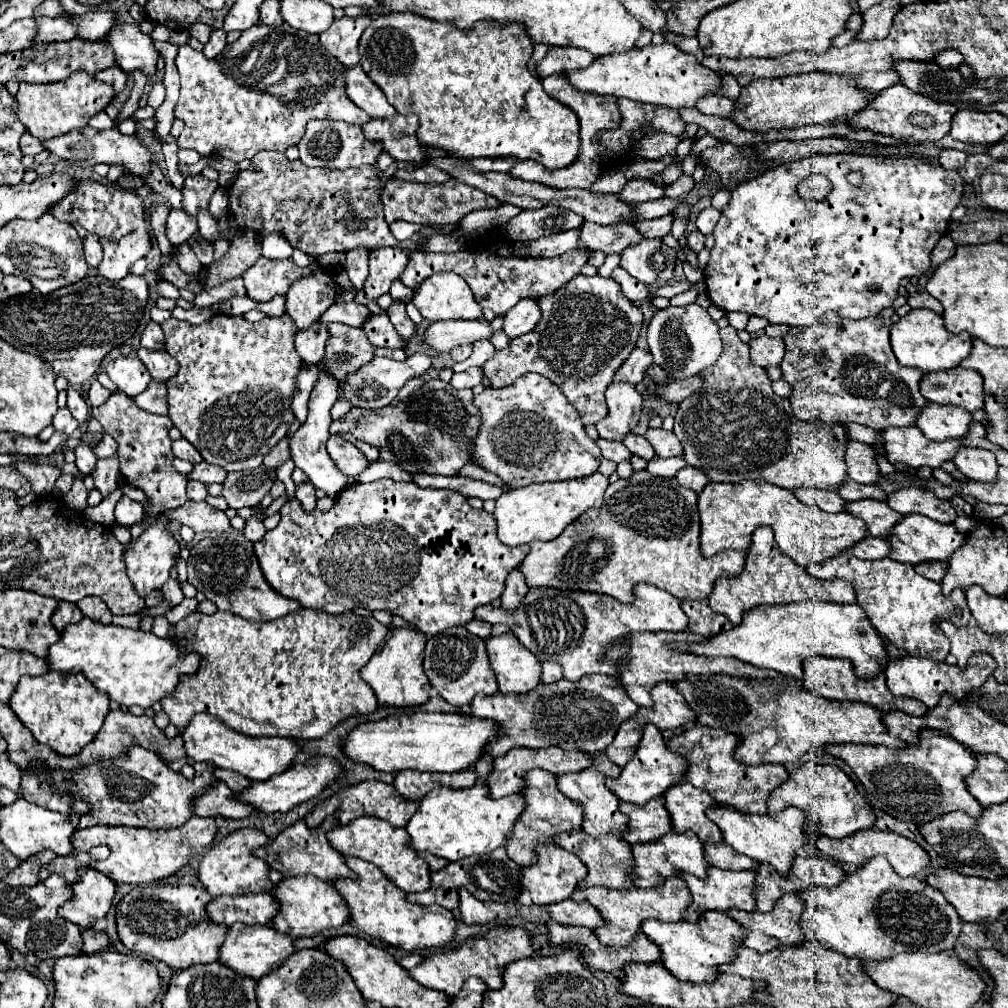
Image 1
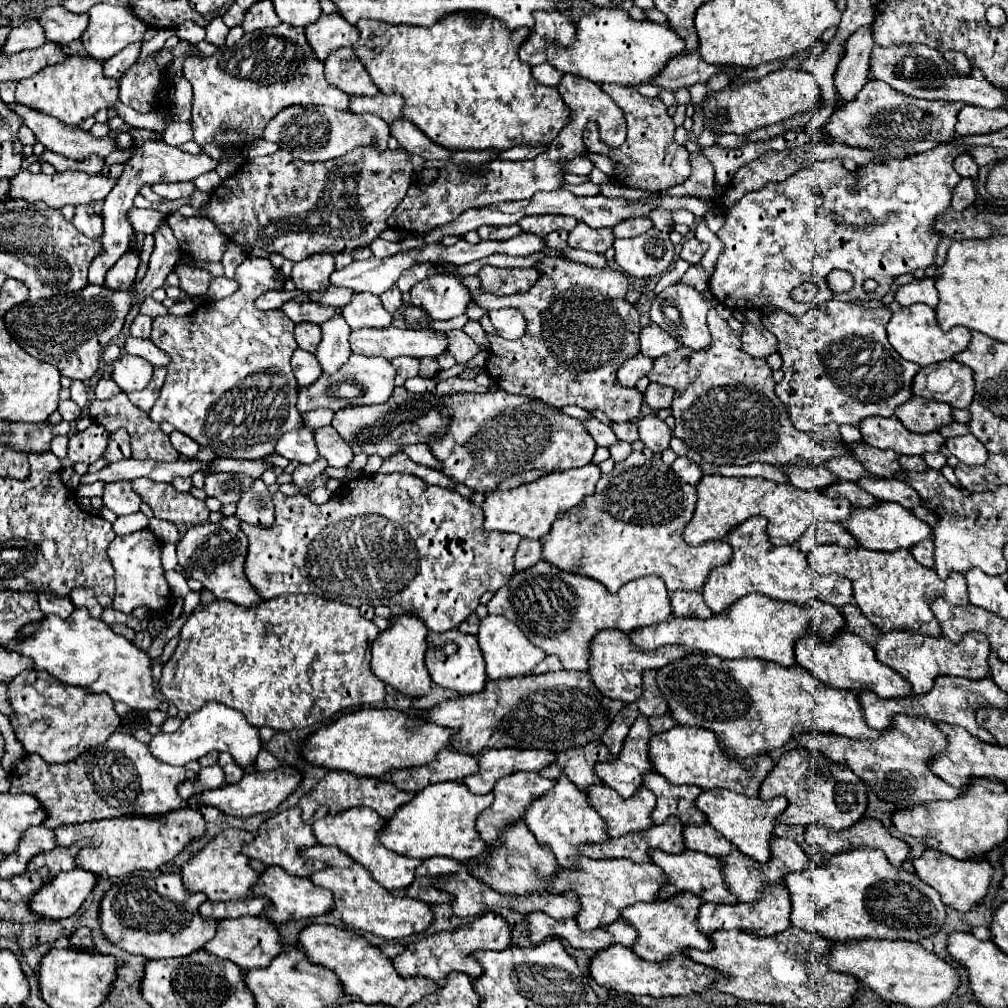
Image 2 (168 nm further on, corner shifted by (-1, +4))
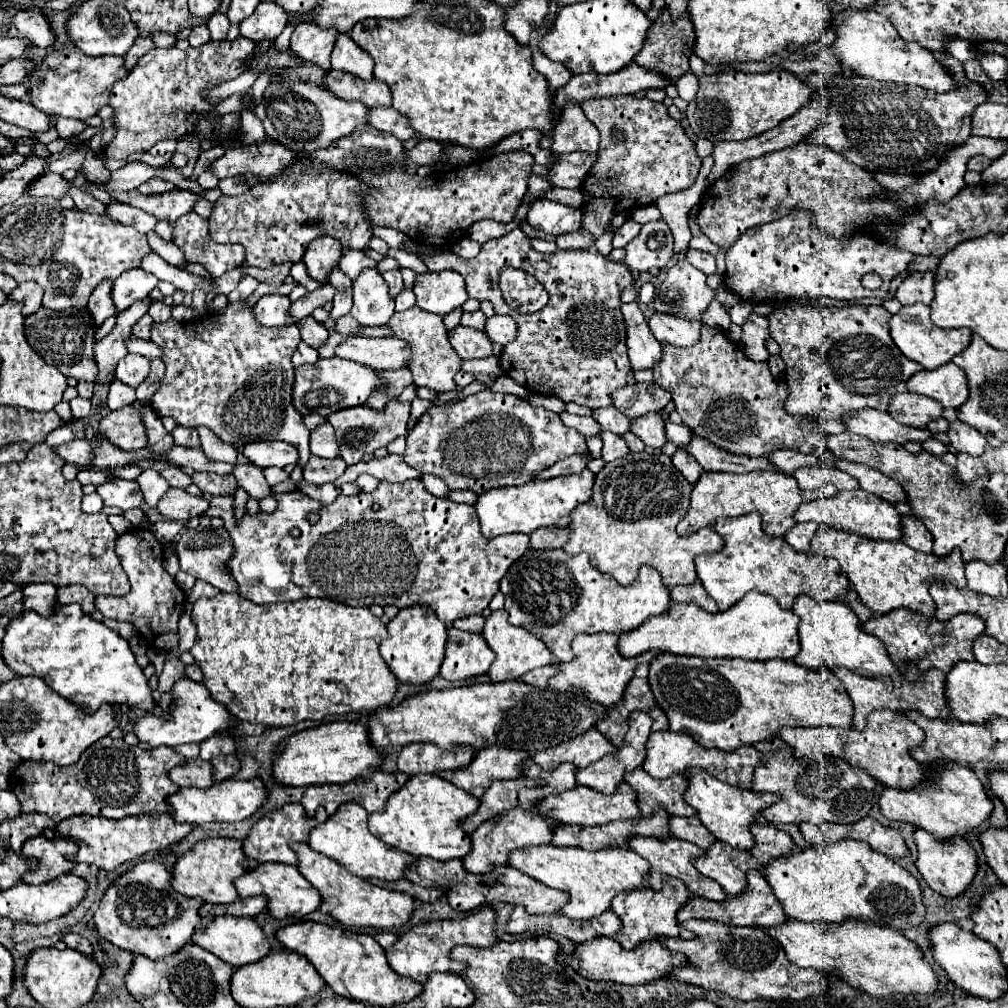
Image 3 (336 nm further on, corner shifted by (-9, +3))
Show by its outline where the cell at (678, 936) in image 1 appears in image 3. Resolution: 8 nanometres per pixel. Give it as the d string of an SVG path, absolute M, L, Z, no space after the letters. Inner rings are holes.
M675 877L665 879L665 883L659 891L653 891L651 887L643 887L643 889L633 889L633 891L619 893L617 897L613 897L613 903L611 903L611 909L617 913L617 917L623 923L623 929L617 937L617 943L623 949L633 949L641 941L655 939L659 935L673 937L673 939L693 939L693 933L679 927L677 917L675 917L677 909L681 909L681 905L687 899L689 899L689 893L687 893L685 885L681 885L681 881L677 881Z

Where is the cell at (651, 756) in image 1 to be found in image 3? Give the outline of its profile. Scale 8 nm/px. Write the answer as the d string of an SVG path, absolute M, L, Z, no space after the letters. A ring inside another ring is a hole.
M633 711L633 713L629 715L629 731L627 731L627 735L625 735L625 739L623 739L621 749L617 749L615 753L609 753L609 755L601 757L599 761L595 761L595 763L591 763L591 765L587 765L587 767L583 767L583 769L577 769L577 771L575 771L575 781L577 781L579 785L585 785L585 787L595 789L595 791L599 791L599 793L615 793L617 785L623 783L623 775L625 775L627 771L633 771L633 769L641 767L641 763L643 763L643 759L645 759L645 743L647 743L647 737L649 737L649 733L651 733L651 723L653 723L653 721L651 721L651 717L649 717L647 713L643 713L643 711Z

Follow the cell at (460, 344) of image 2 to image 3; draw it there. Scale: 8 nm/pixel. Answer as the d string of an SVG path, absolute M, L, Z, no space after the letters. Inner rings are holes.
M457 325L455 329L451 329L449 343L461 359L481 359L493 355L491 341L485 337L485 333L471 327Z

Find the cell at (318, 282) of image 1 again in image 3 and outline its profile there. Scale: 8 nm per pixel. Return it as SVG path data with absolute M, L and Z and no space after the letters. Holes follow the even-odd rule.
M319 237L317 241L311 241L305 249L303 263L309 271L309 275L321 283L325 283L325 273L333 269L341 259L341 243L333 237Z

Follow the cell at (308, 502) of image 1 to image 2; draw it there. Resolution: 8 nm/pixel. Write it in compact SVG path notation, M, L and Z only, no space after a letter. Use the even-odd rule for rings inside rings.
M323 458L317 460L317 464L309 464L309 466L299 464L299 466L295 468L295 472L293 472L293 484L303 492L303 496L309 496L309 494L311 494L311 482L313 482L319 474L323 474L325 468L327 468L327 464L325 464Z

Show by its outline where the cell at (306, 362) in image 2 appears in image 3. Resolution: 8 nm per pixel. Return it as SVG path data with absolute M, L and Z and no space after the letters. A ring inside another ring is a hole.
M303 341L297 345L297 349L295 349L295 353L293 353L293 365L295 367L299 367L299 365L303 365L303 363L315 363L319 359L319 355L317 355L317 351L313 349L313 347L309 347L309 345L305 345Z

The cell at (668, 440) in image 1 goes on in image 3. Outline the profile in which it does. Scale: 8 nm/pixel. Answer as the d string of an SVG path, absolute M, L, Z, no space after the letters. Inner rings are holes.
M647 413L643 417L633 419L629 431L633 435L637 435L645 445L649 445L653 449L659 449L659 447L663 447L667 443L665 425L663 425L659 413Z

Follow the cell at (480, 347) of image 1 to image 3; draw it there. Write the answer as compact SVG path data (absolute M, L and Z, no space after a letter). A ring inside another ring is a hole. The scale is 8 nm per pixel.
M475 311L475 313L463 313L463 317L461 317L461 325L467 325L467 327L473 327L473 329L479 329L479 331L483 331L483 327L485 327L485 315L483 315L483 311Z

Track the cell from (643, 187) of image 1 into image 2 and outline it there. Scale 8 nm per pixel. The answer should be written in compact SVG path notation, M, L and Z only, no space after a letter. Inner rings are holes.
M585 182L585 184L579 184L579 186L567 184L565 190L573 192L575 196L597 196L597 194L601 194L601 186L593 184L593 182Z

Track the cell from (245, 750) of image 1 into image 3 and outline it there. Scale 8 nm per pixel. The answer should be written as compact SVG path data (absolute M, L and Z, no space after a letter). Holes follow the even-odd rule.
M185 677L185 679L175 681L175 685L171 689L171 695L173 695L173 709L169 709L169 719L167 721L159 719L153 713L137 717L129 709L127 717L133 723L133 733L137 735L139 741L149 743L151 747L159 747L159 745L175 747L175 745L181 745L181 743L201 743L207 737L233 727L233 717L229 717L229 711L223 705L217 705L209 697L209 691L205 689L205 685L195 683L195 681Z

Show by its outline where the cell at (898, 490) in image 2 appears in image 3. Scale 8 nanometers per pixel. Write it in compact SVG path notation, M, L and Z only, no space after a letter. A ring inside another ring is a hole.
M839 457L833 459L833 467L843 471L843 473L849 473L851 477L855 477L859 487L867 493L873 493L873 495L877 495L877 497L881 497L889 503L905 501L905 491L901 487L897 487L891 477L883 475L881 471L877 471L873 467L853 463L853 461L845 461L845 459L839 459Z

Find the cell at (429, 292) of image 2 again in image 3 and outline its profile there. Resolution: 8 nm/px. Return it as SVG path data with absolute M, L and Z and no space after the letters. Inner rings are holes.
M457 271L421 273L415 279L413 293L417 295L417 305L423 311L447 315L467 301L465 281Z

